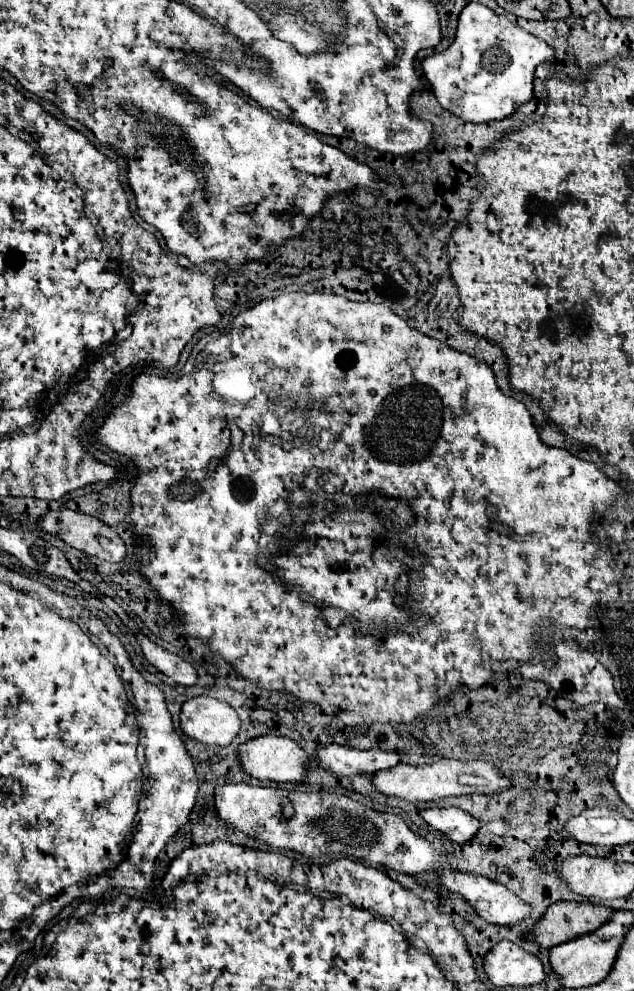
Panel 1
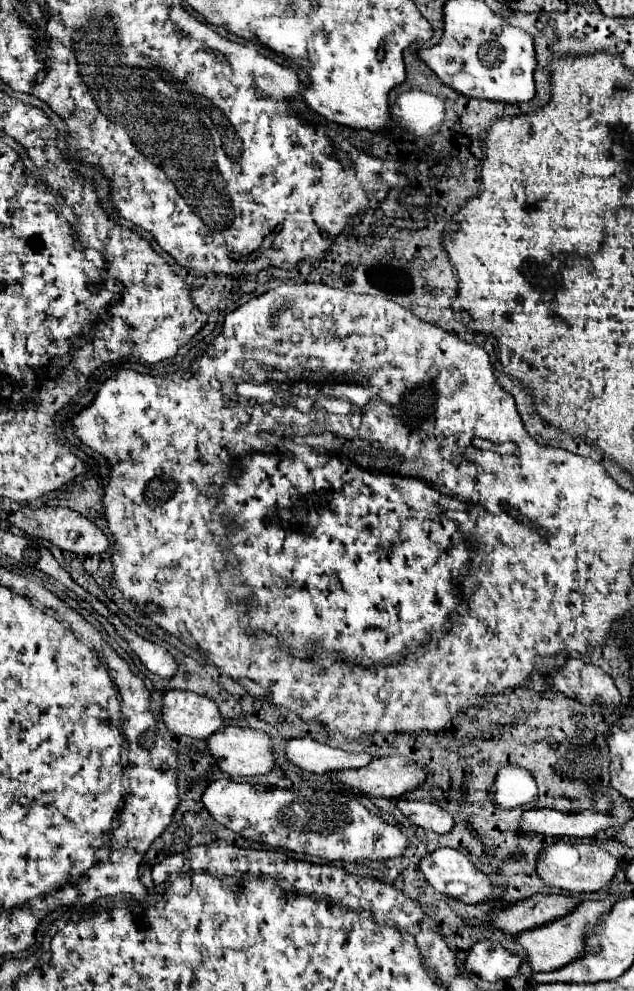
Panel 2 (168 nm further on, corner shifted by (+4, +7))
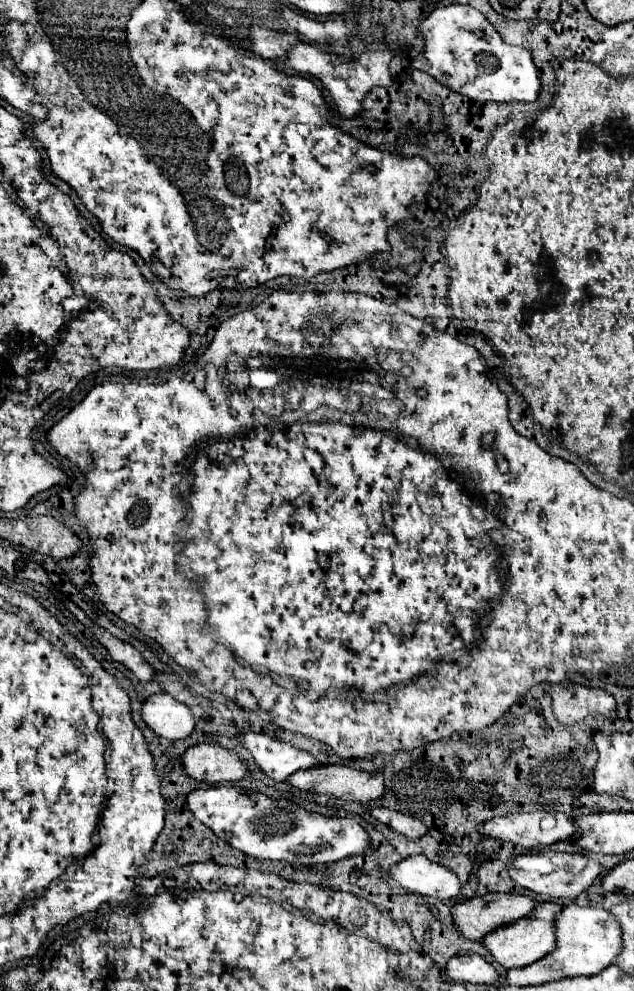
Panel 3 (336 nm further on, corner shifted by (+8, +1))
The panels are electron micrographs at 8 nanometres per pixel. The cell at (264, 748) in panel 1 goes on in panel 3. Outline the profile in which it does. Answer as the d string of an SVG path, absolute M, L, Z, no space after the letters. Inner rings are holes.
M199 743L185 751L183 755L185 771L209 785L219 783L235 783L249 777L247 763L233 751L217 745L217 743Z

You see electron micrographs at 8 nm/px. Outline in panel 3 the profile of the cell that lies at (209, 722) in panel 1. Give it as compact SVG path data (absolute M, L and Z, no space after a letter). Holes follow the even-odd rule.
M167 693L151 695L143 703L143 721L159 737L165 737L169 741L185 739L195 729L195 717L191 709Z

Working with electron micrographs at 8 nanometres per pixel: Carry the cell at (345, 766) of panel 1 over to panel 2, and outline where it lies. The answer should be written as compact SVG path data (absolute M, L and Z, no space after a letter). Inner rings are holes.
M295 737L287 739L285 755L289 763L297 765L307 773L327 773L341 769L357 769L369 765L373 759L367 753L349 753L343 749L333 749L329 745L317 743L311 737Z

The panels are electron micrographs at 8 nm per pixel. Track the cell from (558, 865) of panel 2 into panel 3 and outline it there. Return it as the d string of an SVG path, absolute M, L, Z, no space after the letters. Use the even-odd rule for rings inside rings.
M543 851L543 853L527 853L519 855L509 863L509 875L511 879L527 887L535 893L549 895L549 897L563 897L563 899L575 899L579 893L587 891L593 881L601 875L603 867L599 861L589 859L579 853L557 853L557 851Z

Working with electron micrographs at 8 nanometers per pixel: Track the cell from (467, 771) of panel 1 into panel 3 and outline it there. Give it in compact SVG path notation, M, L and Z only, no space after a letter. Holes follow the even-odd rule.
M321 765L313 771L297 771L297 775L291 775L287 781L297 789L359 803L369 803L385 793L381 771L359 771L347 765Z

